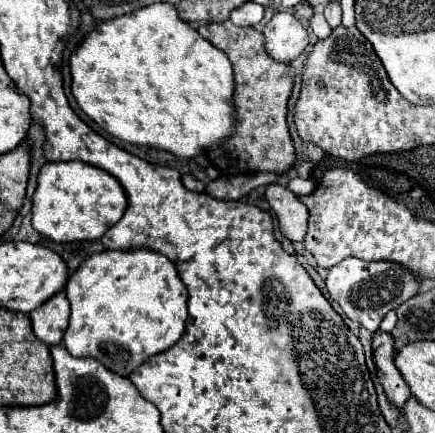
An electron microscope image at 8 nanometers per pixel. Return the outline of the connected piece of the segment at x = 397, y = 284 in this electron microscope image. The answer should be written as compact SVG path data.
M347 257L339 265L331 267L327 275L327 291L331 293L331 299L341 305L343 313L351 321L363 325L369 331L375 331L381 319L391 309L397 309L399 303L415 297L419 287L419 275L395 261L363 261L357 257Z

